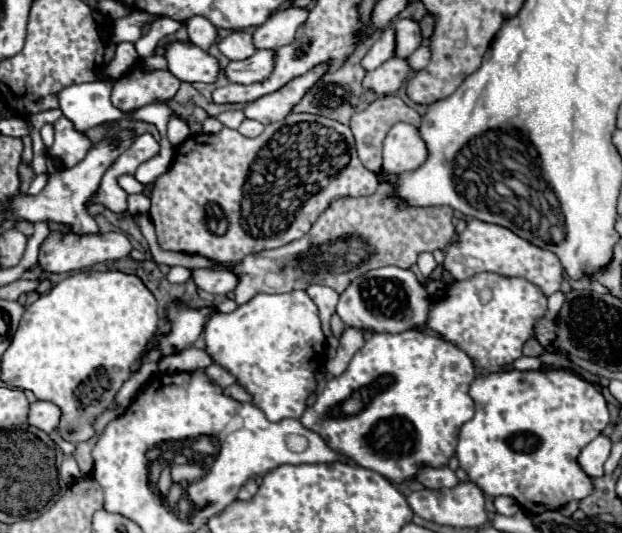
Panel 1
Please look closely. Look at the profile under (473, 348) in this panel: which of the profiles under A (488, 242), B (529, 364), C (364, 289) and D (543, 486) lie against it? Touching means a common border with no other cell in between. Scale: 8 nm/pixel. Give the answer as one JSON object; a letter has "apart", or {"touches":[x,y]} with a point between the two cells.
{"A":{"touches":[505,276]},"B":{"touches":[515,361]},"C":{"touches":[427,311]},"D":{"touches":[494,372]}}

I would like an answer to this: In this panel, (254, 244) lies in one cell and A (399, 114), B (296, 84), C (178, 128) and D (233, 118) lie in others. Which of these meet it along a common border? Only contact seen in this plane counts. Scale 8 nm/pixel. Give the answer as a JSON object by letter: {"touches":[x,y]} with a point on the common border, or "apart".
{"A":{"touches":[357,153]},"B":{"touches":[278,120]},"C":{"touches":[184,140]},"D":{"touches":[229,127]}}

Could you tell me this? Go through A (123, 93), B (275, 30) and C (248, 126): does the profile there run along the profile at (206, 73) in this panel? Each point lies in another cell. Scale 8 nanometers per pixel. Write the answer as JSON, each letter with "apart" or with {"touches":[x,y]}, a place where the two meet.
{"A":{"touches":[173,75]},"B":"apart","C":"apart"}

